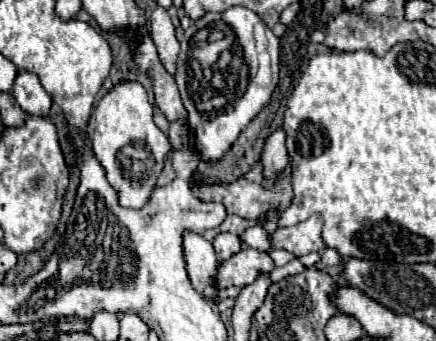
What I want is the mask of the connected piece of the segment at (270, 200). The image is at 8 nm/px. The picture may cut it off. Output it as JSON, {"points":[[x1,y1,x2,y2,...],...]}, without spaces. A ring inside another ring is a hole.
{"points":[[258,161,258,163,254,163,254,169,250,169,248,173,244,173,244,175,242,175,240,179,236,179,234,183,220,183,220,181,216,181,216,183,206,183,206,181,202,181,200,173,194,171,194,173,192,173,192,185,190,185,190,187,192,187,194,197,198,197,200,201,218,201,218,203,222,203,222,205,226,207,228,213,240,215,240,217,244,217,244,219,256,219,256,217,260,217,266,209,268,209,268,211,270,211,270,209,276,209,278,213,282,213,282,211,292,203,292,197,294,197,294,193,292,193,292,165,288,163,288,167,276,175,276,183,274,183,272,187,264,187,264,185,262,185,262,181,264,181,262,169,264,169,262,163]]}

